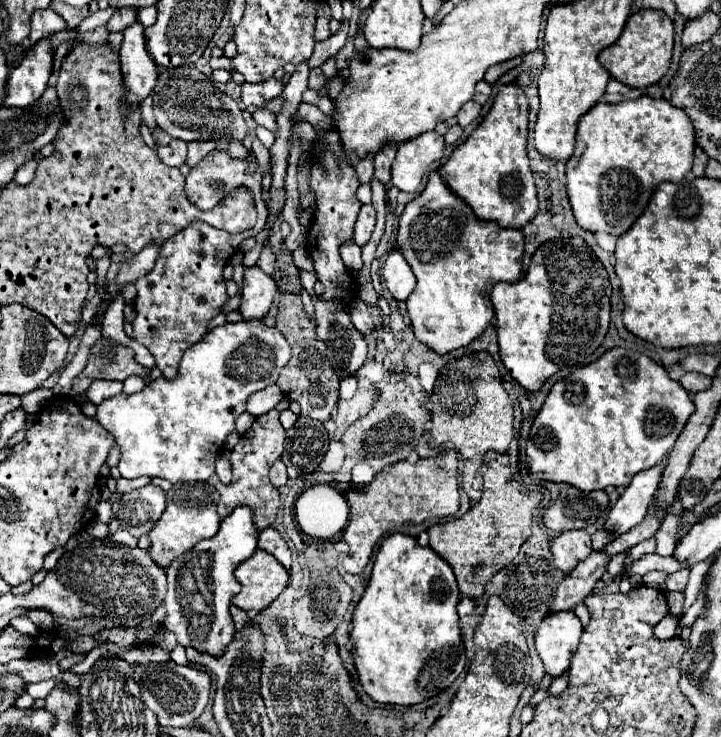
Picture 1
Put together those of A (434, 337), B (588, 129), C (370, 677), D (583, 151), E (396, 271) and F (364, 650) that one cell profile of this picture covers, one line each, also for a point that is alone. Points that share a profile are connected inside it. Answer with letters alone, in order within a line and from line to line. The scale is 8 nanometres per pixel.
A
B D
C F
E

